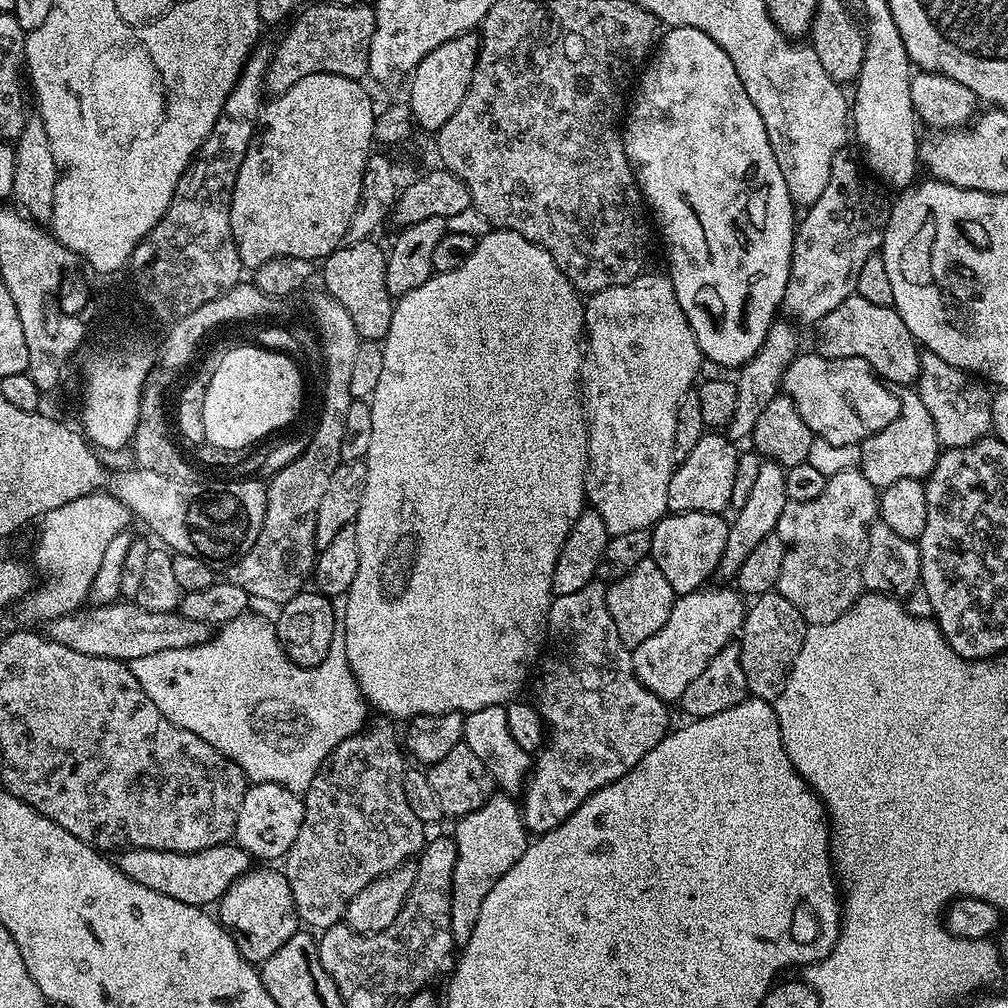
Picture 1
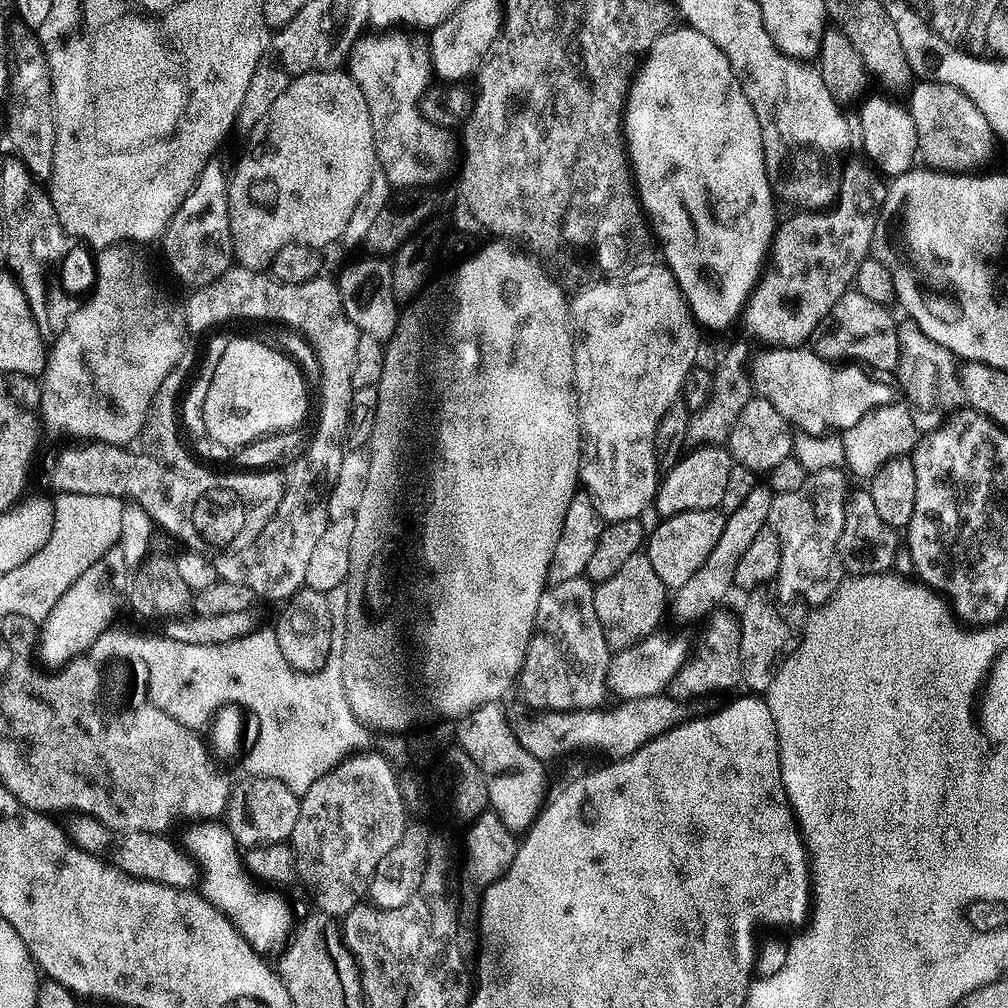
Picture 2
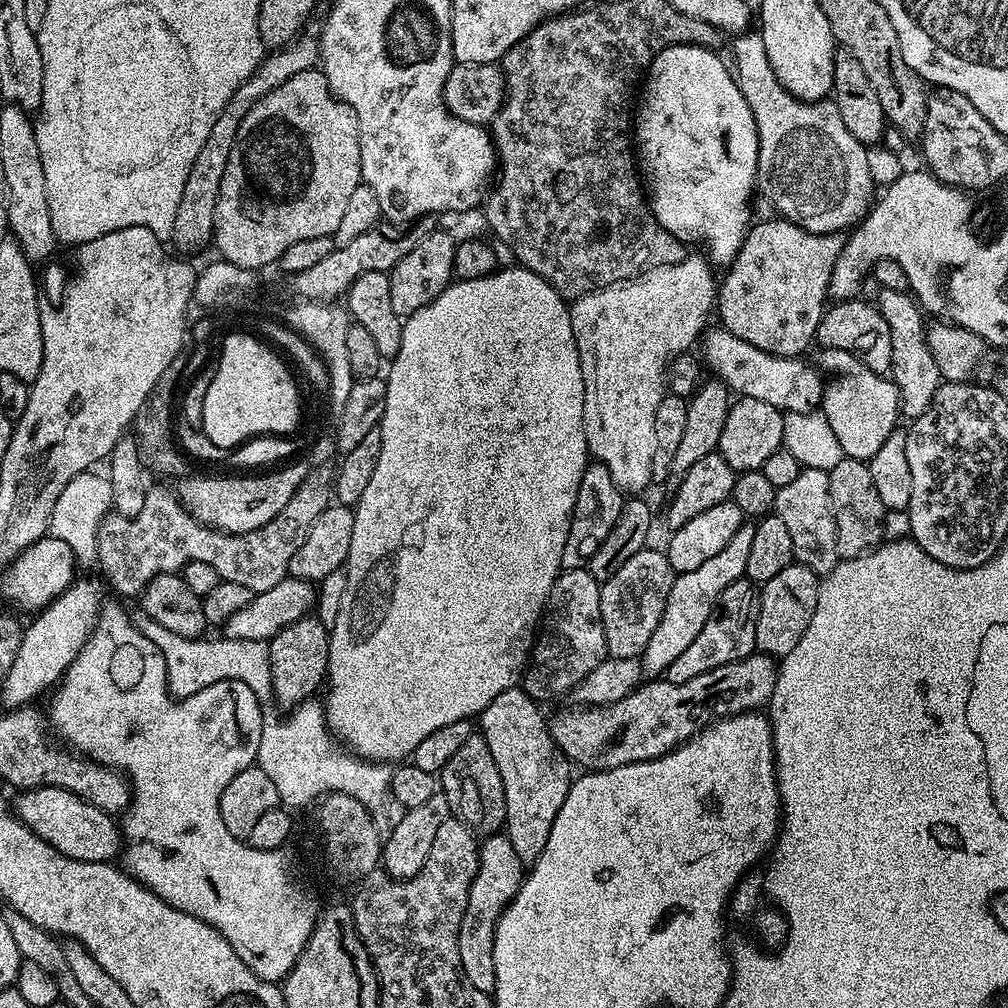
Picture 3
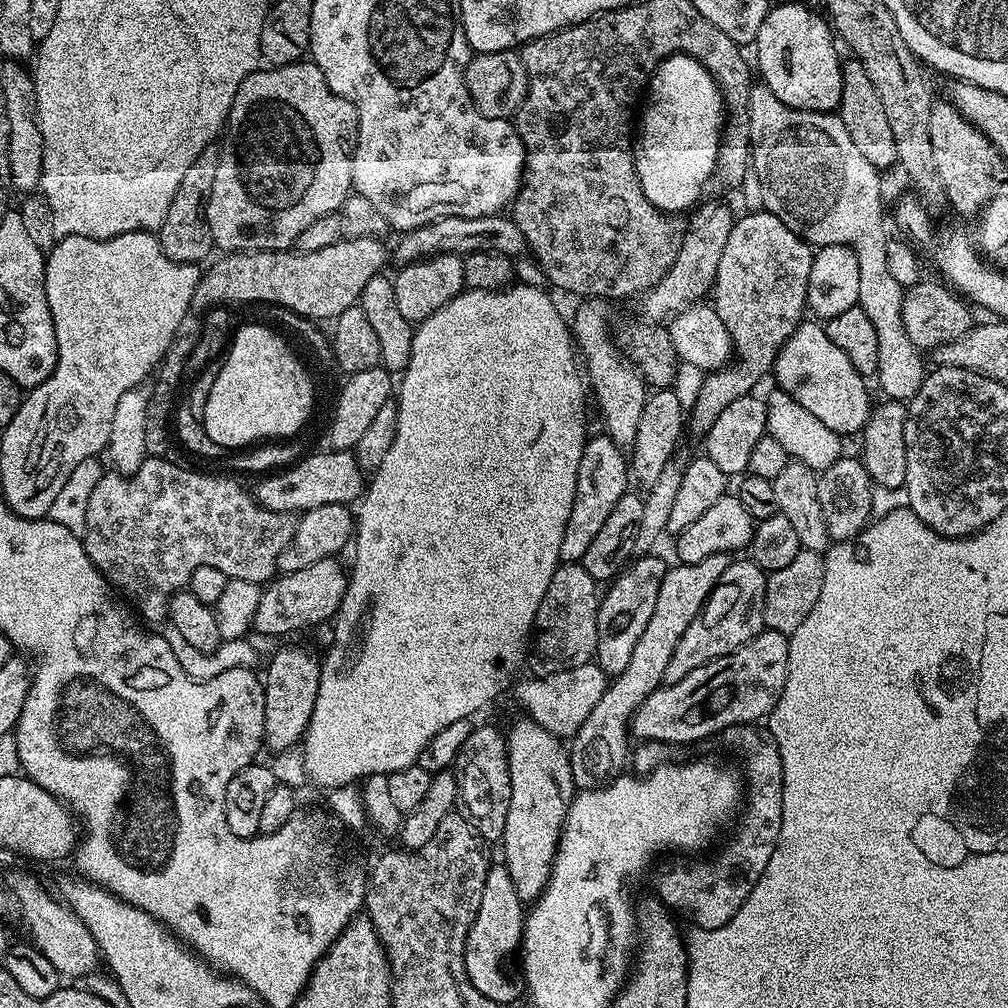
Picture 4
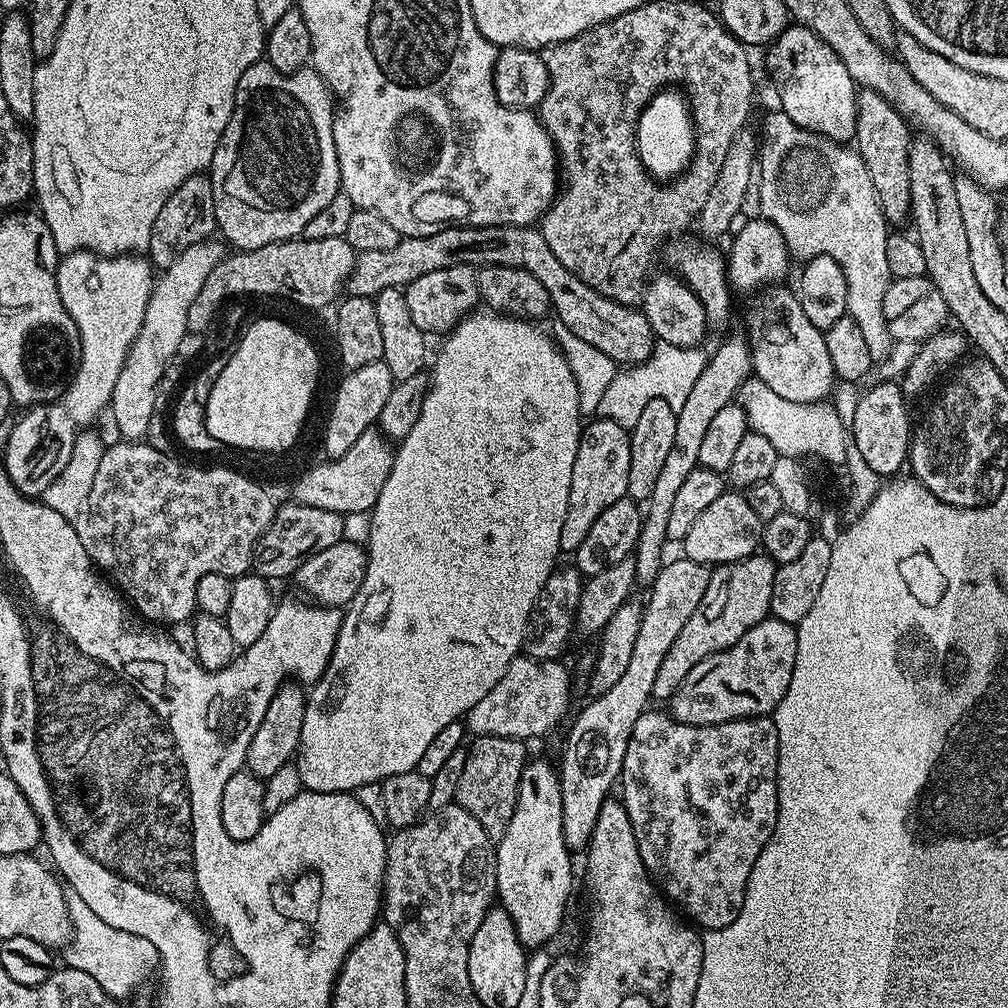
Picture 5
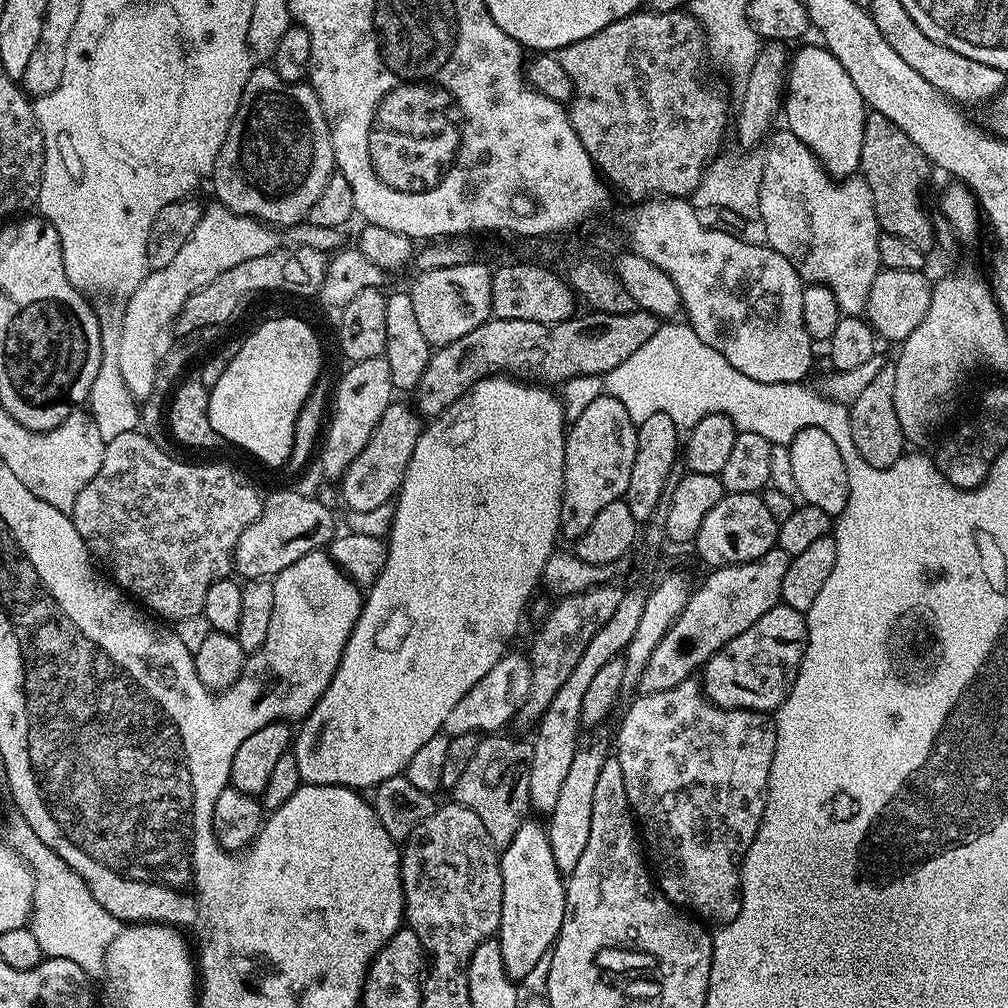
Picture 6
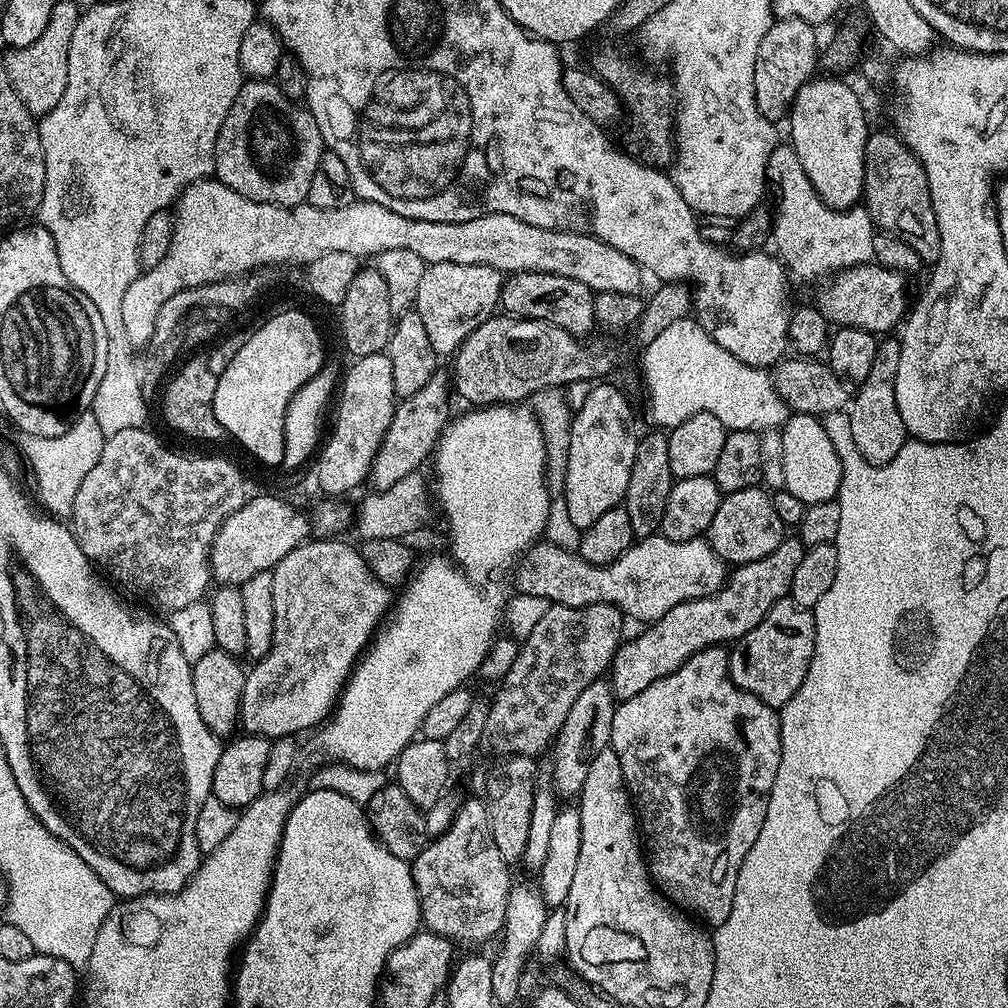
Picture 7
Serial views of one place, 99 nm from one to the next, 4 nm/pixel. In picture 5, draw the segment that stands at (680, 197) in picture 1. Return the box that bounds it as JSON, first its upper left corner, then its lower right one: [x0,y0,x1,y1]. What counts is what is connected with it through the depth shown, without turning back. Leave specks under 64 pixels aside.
[636,90,696,182]

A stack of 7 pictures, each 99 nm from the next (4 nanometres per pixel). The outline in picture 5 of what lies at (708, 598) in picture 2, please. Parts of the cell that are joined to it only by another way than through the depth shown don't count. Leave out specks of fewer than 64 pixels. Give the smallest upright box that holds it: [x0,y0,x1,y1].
[558,559,712,850]

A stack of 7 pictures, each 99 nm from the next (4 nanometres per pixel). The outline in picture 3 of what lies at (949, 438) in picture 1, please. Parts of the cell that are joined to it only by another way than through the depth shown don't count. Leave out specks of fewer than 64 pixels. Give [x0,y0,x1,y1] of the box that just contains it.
[874,288,942,418]

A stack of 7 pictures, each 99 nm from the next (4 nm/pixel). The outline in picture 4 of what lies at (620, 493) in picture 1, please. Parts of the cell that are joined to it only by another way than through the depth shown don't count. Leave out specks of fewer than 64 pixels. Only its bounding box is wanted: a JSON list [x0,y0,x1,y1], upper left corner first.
[570,204,734,450]

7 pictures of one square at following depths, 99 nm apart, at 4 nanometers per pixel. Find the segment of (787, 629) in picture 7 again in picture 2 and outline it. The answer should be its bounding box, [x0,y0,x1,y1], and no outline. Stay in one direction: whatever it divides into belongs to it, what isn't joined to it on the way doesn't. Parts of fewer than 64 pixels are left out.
[518,694,690,761]

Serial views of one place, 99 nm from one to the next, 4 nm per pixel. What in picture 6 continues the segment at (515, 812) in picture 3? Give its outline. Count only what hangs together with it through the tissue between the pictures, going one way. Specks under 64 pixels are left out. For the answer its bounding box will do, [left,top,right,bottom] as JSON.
[498,818,566,982]

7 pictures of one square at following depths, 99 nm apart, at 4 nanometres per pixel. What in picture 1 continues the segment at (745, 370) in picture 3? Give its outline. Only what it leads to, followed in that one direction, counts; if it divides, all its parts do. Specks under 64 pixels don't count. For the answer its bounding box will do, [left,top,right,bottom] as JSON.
[782,350,899,446]

